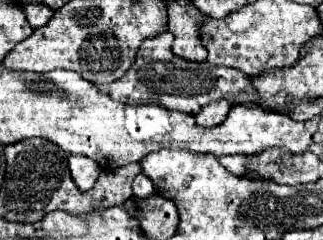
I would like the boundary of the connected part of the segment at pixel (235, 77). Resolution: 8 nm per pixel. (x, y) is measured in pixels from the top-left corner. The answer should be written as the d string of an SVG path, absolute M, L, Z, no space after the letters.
M167 30L163 34L157 34L155 38L143 40L143 46L139 48L137 58L131 64L131 70L127 70L123 78L117 78L115 82L111 82L107 86L107 94L117 102L159 104L187 114L197 114L207 102L219 100L219 98L225 98L231 104L257 102L247 74L235 68L209 66L207 62L201 62L201 64L187 62L171 52L171 42L173 42L173 34Z

